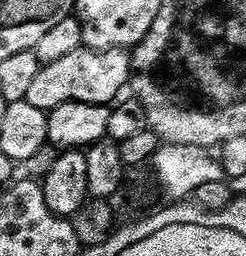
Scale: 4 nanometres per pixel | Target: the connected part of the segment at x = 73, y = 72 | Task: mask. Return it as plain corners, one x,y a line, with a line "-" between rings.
82,45
74,49
74,53
66,53
66,57
58,57
58,61
43,64
38,77
34,77
30,89
26,89
24,99
30,101
30,105
45,112
71,99
108,105
117,98
115,95
123,87
125,90
129,79
130,55
127,50
115,47
105,51
93,51
91,47

